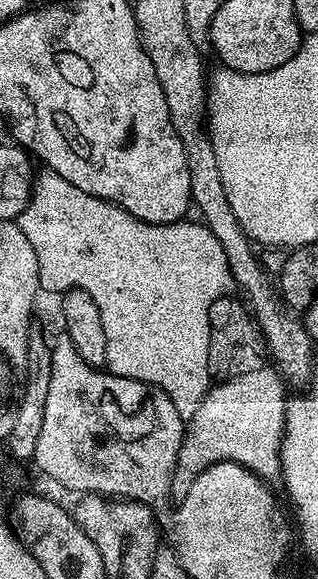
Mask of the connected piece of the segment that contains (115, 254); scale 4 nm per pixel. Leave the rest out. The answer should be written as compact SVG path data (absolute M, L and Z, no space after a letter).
M46 168L40 171L34 175L29 204L17 219L37 255L40 291L48 290L55 295L65 290L89 292L105 328L106 369L117 376L161 388L171 397L182 418L191 420L194 414L196 417L213 382L209 370L209 306L233 290L229 260L225 260L217 236L199 220L169 224L142 222L117 204L73 188L57 172Z

